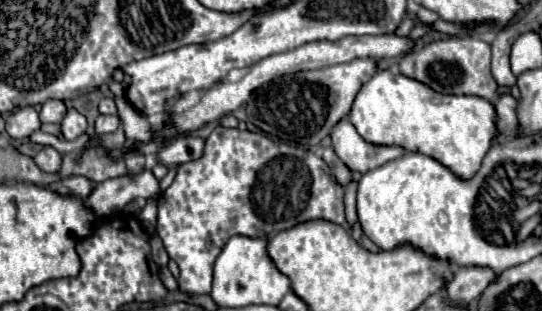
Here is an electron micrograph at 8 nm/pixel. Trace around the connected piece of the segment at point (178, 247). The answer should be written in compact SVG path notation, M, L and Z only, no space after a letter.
M218 126L206 138L204 156L194 162L180 164L172 186L158 198L156 232L168 256L180 268L178 288L188 294L210 294L214 260L232 236L272 236L308 220L328 220L340 226L346 224L344 188L332 178L326 162L306 148L274 142L264 134Z

